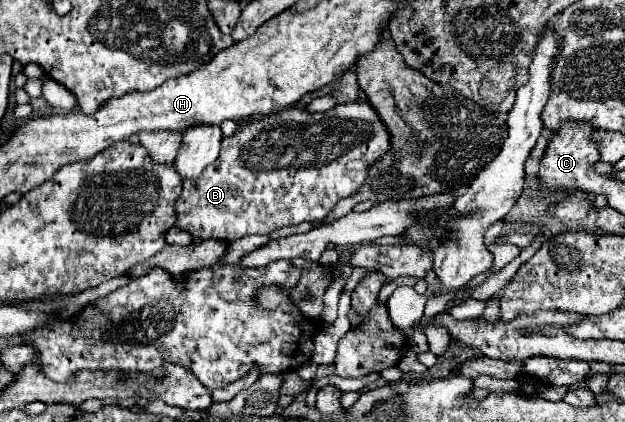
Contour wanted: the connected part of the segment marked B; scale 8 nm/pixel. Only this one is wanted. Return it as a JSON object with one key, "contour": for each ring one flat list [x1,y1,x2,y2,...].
{"contour":[[365,98,321,114,311,114,305,108,287,108,257,118,251,124,243,124,235,136,223,138,217,162,207,166,197,182,183,182,183,192,177,200,177,226,191,232,193,238,231,242,247,234,271,234,283,226,317,222,325,218,341,198,361,188,369,166,389,148,389,134]]}

